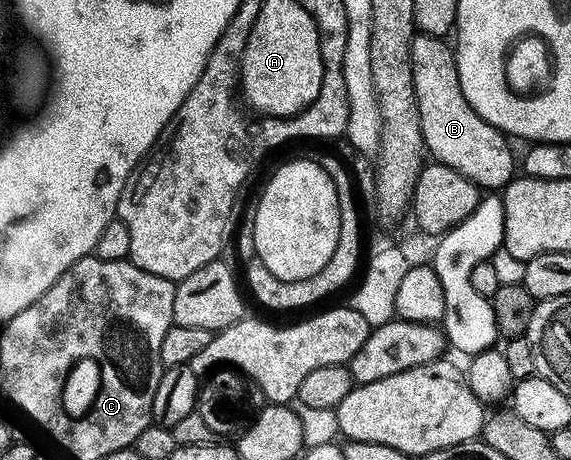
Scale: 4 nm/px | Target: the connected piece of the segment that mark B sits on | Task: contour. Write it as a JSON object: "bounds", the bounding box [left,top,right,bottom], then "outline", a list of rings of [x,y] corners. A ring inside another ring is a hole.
{"bounds":[412,33,516,189],"outline":[[[421,33],[415,34],[412,41],[414,92],[418,98],[426,150],[437,162],[456,169],[456,173],[468,177],[480,189],[505,188],[516,175],[514,155],[510,152],[511,140],[497,127],[484,121],[484,117],[472,109],[468,97],[464,97],[460,89],[456,51],[446,42],[445,38]]]}

